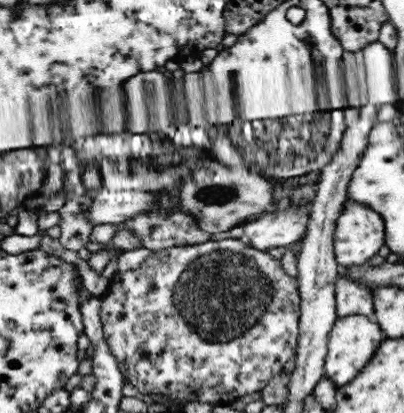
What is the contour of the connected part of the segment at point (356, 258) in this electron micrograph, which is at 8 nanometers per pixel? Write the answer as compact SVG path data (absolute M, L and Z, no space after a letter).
M348 198L333 235L335 256L340 266L367 263L385 246L386 222L376 210Z

